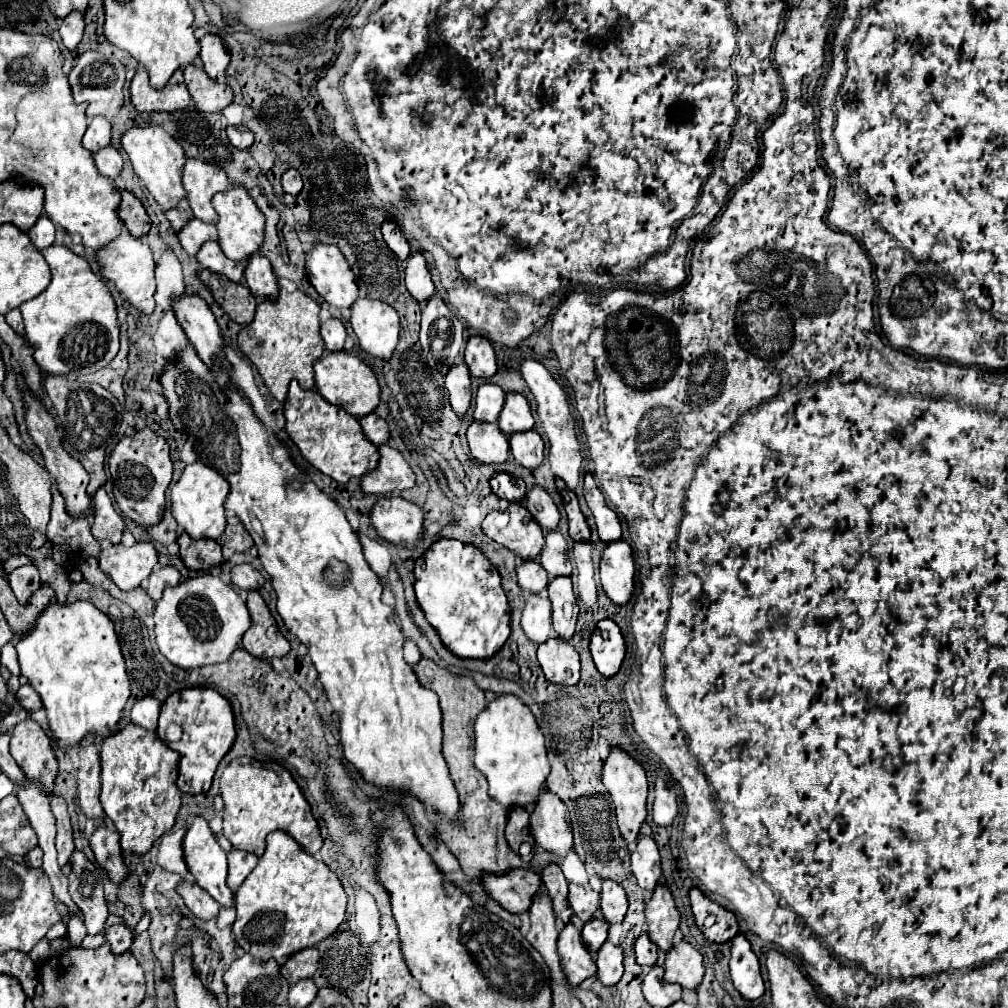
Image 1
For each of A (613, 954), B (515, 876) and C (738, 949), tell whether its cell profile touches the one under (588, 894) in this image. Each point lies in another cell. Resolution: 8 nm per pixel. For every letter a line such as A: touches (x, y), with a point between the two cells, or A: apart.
A: apart
B: apart
C: apart

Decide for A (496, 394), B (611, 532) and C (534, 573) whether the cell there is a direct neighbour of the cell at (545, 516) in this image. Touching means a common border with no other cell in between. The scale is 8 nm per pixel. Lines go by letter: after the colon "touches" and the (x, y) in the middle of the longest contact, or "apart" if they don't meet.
A: apart
B: apart
C: apart

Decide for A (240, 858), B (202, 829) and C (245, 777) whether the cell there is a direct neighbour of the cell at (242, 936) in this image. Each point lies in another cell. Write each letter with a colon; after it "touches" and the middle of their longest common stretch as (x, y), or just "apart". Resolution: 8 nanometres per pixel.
A: touches (248, 875)
B: touches (235, 899)
C: touches (290, 836)

